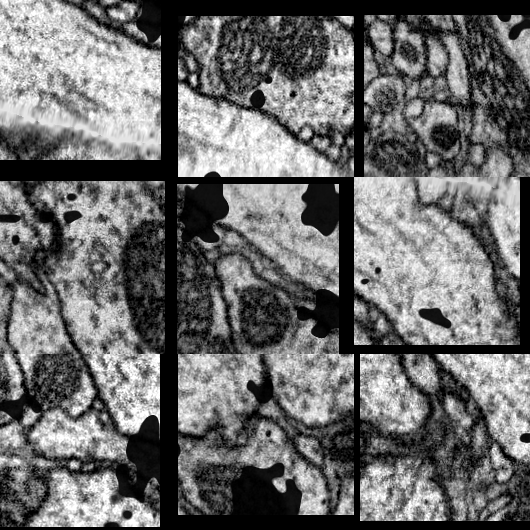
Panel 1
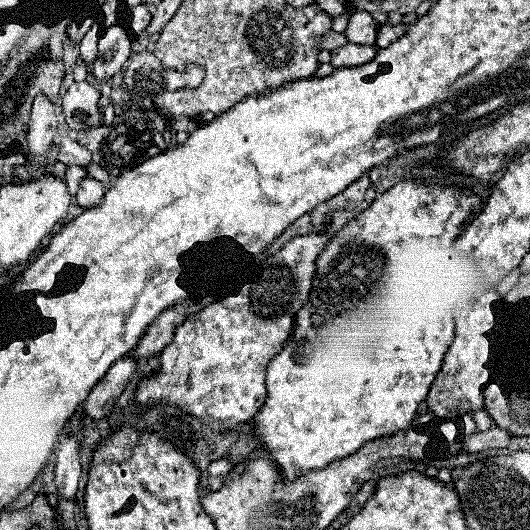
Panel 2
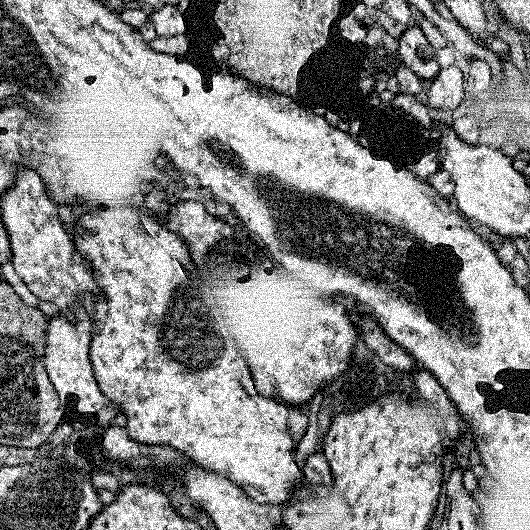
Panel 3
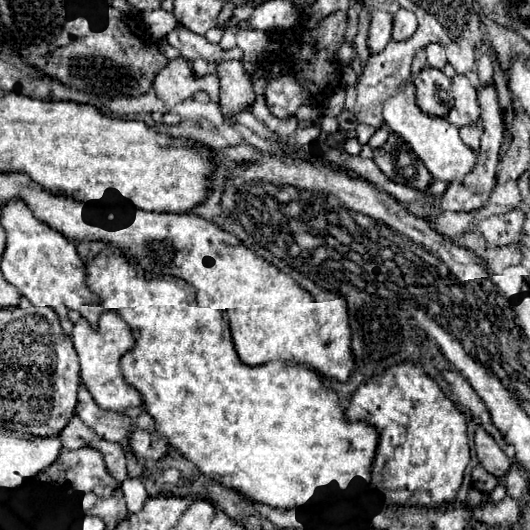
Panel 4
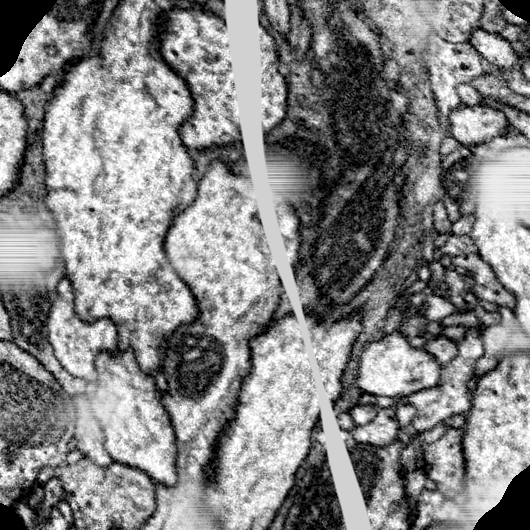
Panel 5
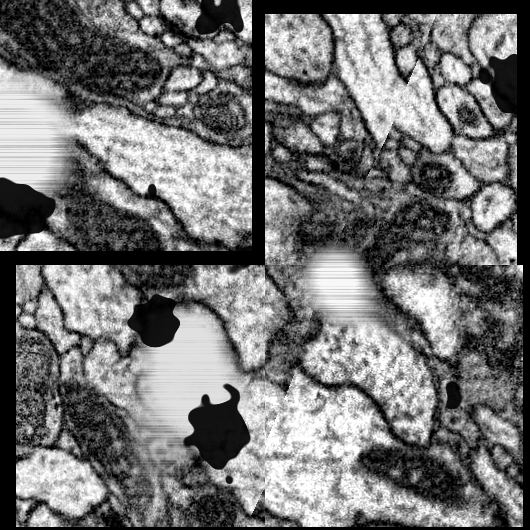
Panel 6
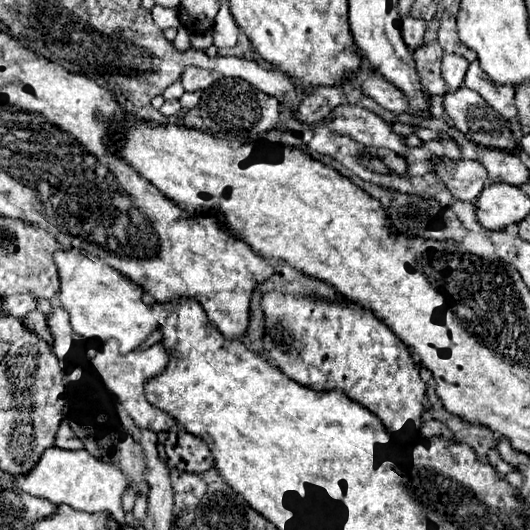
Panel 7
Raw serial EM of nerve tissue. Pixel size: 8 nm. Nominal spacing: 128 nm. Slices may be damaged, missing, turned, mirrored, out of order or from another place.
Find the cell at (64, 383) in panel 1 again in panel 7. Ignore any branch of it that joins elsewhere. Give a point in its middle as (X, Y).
(125, 375)

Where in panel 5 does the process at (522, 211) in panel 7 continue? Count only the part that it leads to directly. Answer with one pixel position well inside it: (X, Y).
(471, 124)

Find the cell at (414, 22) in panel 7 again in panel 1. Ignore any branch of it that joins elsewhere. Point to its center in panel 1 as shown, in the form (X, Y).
(382, 36)

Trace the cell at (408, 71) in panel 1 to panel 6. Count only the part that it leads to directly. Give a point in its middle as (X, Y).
(462, 110)

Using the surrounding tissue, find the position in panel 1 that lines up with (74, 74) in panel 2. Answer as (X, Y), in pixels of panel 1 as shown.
(456, 87)

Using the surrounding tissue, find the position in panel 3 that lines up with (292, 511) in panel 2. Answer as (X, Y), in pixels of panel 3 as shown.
(245, 522)

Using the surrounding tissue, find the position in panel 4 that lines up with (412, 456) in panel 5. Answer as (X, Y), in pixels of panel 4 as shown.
(177, 42)

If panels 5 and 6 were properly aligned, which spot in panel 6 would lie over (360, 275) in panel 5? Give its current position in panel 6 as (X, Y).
(289, 215)

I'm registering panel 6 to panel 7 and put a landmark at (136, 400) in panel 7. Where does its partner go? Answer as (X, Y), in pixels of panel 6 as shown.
(137, 404)

